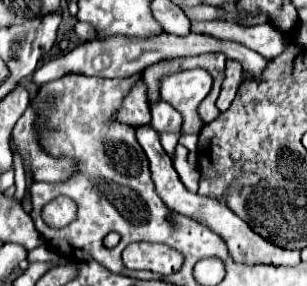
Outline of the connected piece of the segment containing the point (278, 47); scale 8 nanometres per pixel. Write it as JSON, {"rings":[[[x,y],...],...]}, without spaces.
{"rings":[[[192,22],[192,30],[210,34],[220,40],[236,40],[236,42],[248,46],[250,50],[262,54],[264,58],[272,60],[282,54],[289,40],[283,33],[270,25],[266,23],[242,28],[242,26],[224,24],[224,22],[200,22],[200,26],[198,26],[198,22]]]}

